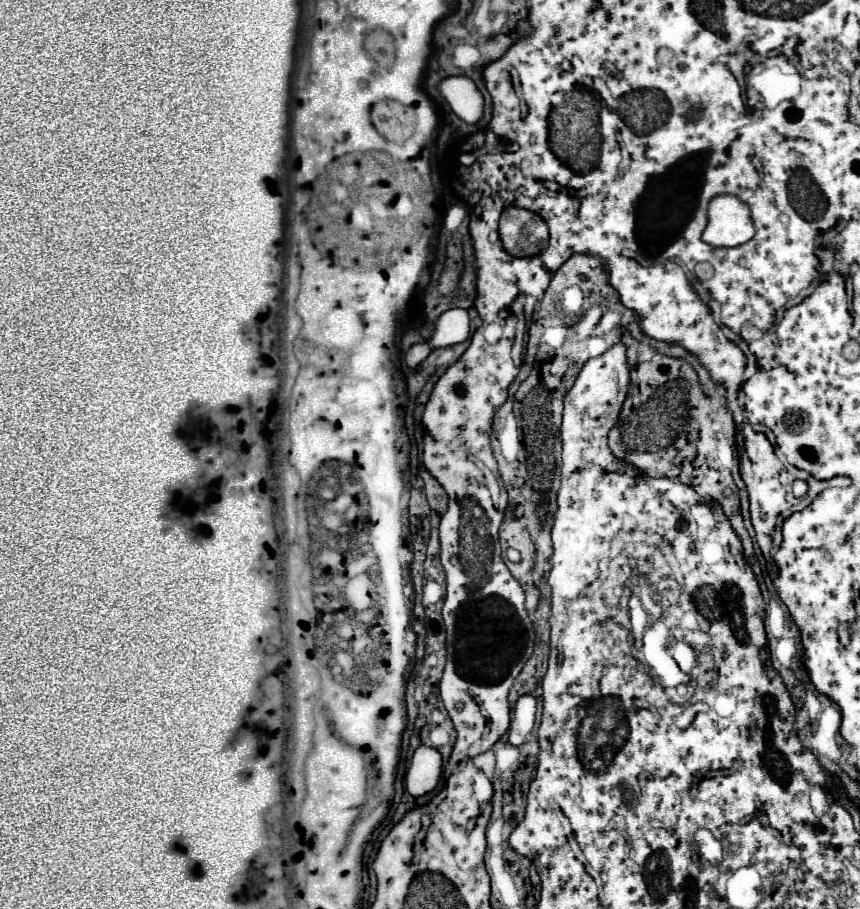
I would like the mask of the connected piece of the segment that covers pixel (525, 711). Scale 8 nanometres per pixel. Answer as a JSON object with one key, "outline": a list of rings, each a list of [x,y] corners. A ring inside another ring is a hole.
{"outline":[[[523,695],[517,701],[515,707],[515,715],[511,719],[511,727],[509,727],[509,743],[511,745],[521,745],[525,741],[525,737],[533,731],[535,725],[535,697],[531,695]]]}

